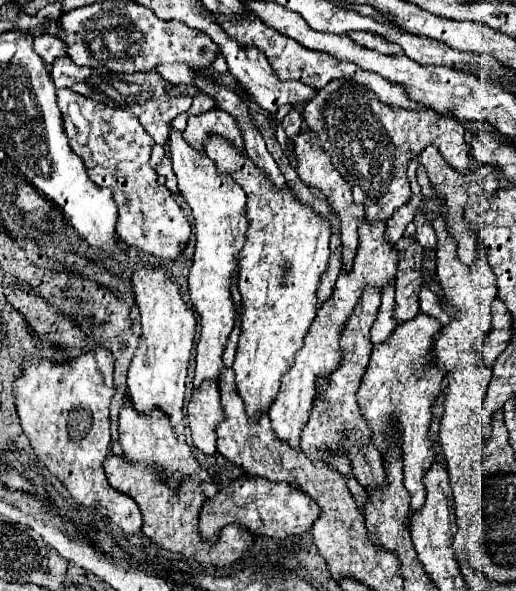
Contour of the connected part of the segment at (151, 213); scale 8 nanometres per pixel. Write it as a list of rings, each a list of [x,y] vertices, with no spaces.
[[[58,89],[58,107],[62,111],[64,133],[68,135],[70,147],[78,157],[82,157],[90,179],[98,187],[108,187],[112,191],[118,205],[120,239],[154,255],[162,263],[178,261],[186,251],[192,227],[172,193],[158,183],[158,175],[148,163],[154,139],[140,125],[134,113],[86,99],[70,89]]]

